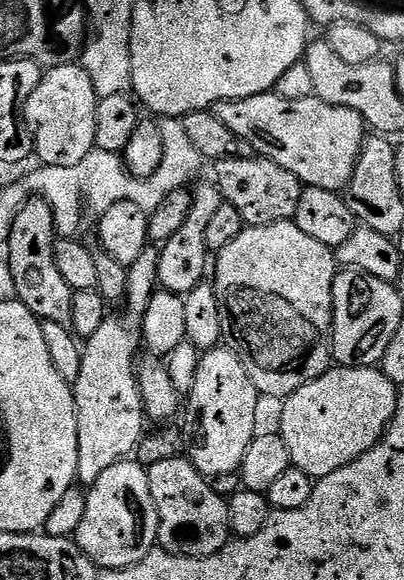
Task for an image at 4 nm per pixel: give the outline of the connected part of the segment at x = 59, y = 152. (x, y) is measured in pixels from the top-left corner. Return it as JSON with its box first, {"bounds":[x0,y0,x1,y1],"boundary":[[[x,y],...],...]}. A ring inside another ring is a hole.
{"bounds":[26,64,98,168],"boundary":[[[59,64],[43,73],[26,105],[26,127],[34,138],[34,154],[41,165],[78,168],[90,153],[95,153],[98,99],[96,88],[92,88],[92,80],[81,65]]]}

